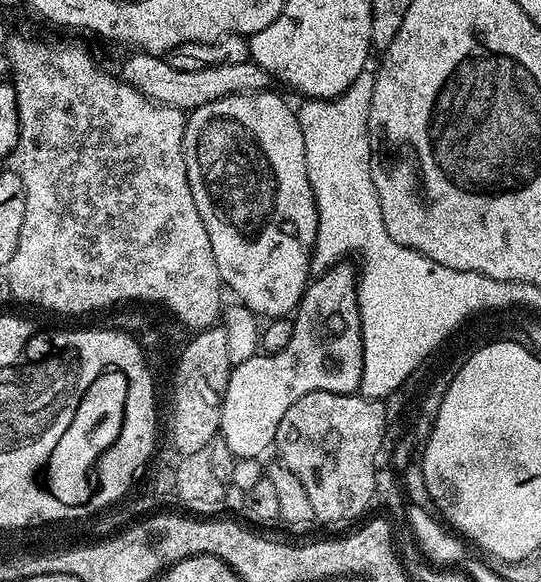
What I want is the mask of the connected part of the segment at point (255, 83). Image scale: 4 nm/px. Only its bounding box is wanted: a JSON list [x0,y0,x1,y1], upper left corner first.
[119,53,271,113]

